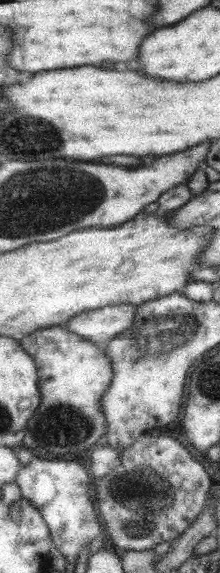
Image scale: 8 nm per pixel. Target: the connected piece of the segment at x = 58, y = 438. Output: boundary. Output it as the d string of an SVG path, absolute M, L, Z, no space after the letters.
M65 326L37 330L20 343L36 360L40 373L42 401L35 416L31 417L23 444L27 448L73 448L73 450L37 450L39 458L76 460L85 450L96 448L97 440L105 436L109 423L100 405L103 393L109 388L114 372L113 363L105 350L94 342L85 340Z

